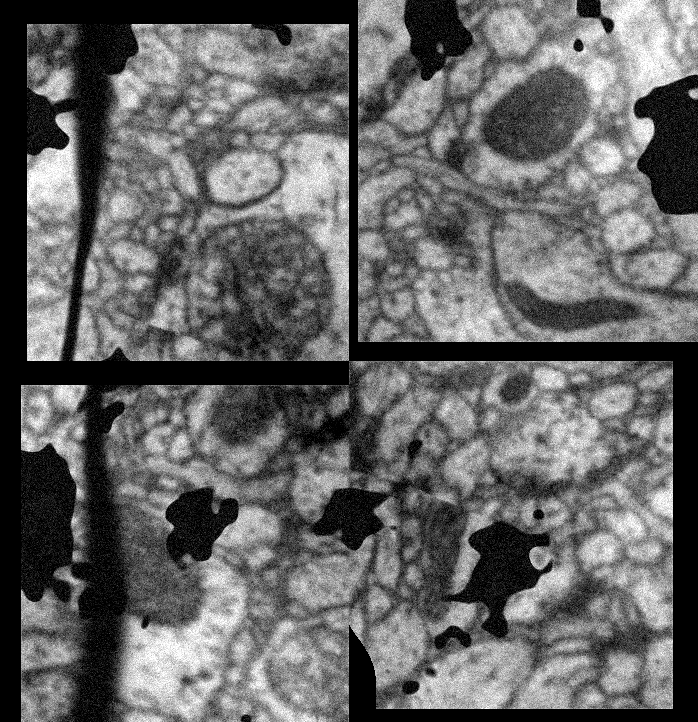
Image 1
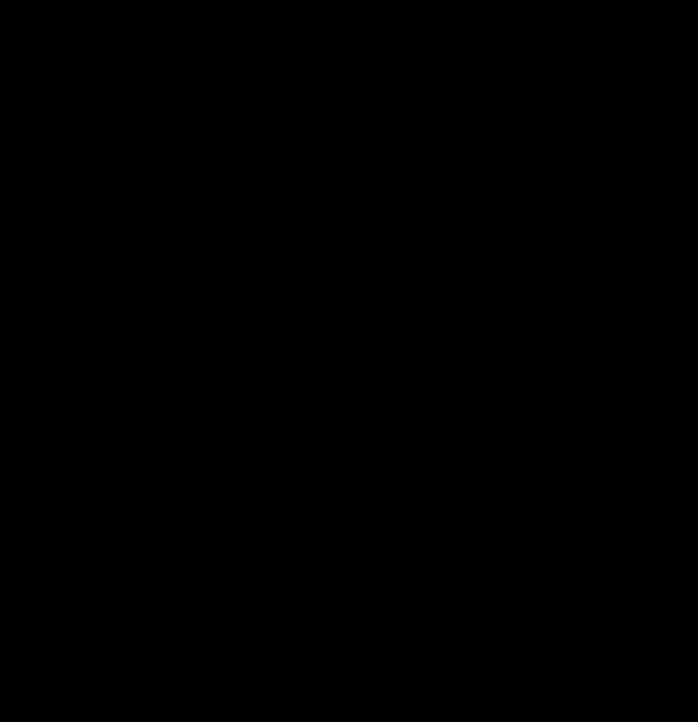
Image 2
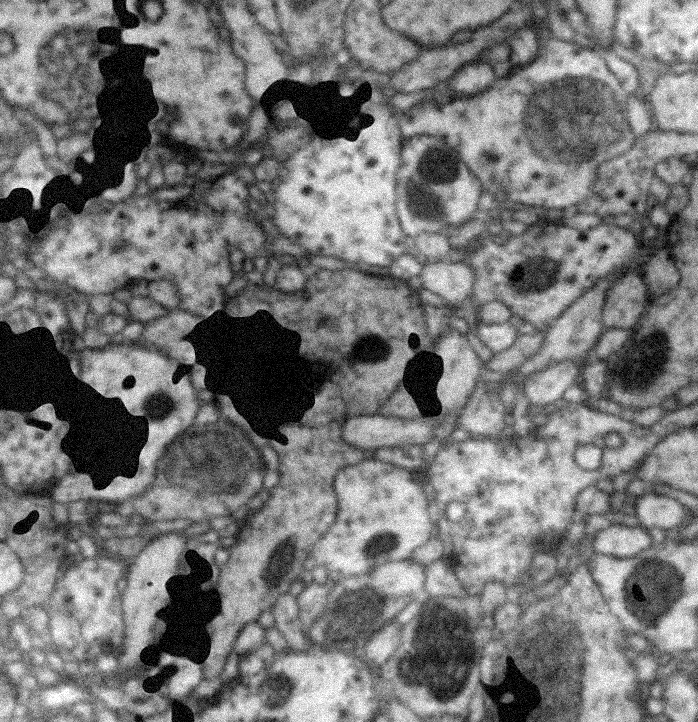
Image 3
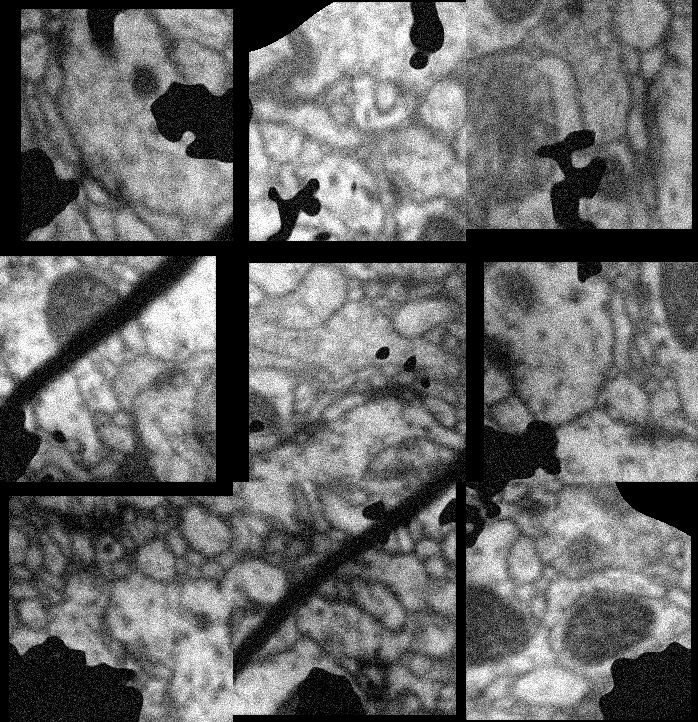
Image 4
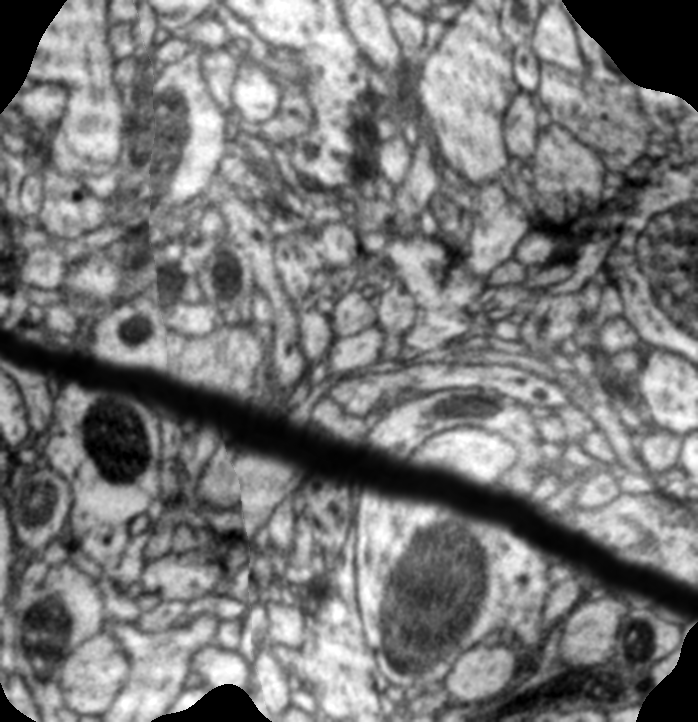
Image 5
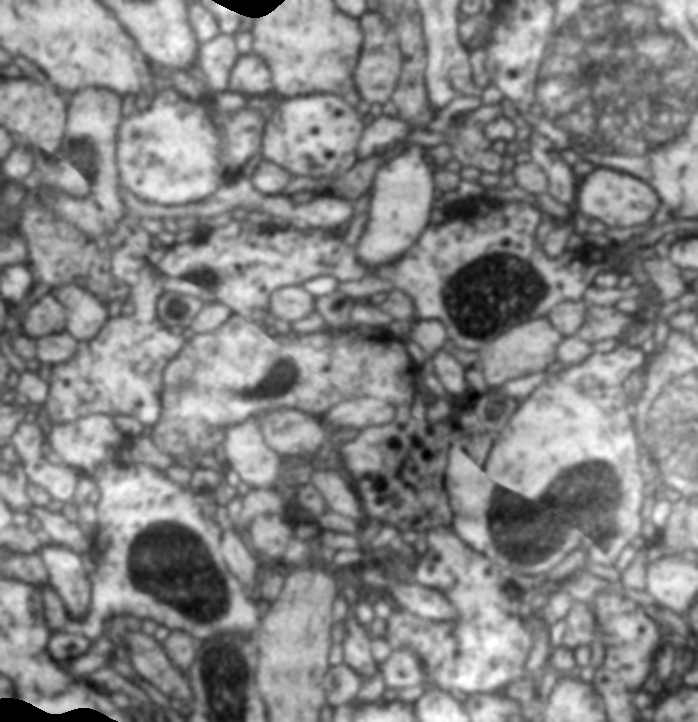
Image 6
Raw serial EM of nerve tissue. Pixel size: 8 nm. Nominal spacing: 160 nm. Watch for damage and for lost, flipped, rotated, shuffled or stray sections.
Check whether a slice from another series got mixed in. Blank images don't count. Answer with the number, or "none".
none

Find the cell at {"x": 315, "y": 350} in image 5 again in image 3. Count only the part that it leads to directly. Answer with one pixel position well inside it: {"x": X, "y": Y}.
{"x": 454, "y": 282}

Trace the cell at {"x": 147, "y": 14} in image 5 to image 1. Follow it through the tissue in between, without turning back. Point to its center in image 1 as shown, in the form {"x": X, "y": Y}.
{"x": 386, "y": 562}

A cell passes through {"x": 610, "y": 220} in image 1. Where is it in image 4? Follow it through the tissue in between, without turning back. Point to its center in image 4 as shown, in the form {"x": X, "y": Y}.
{"x": 185, "y": 14}

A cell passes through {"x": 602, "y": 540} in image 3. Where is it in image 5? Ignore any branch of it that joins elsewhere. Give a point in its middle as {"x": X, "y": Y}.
{"x": 3, "y": 397}

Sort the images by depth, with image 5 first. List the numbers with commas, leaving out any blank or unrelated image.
5, 1, 6, 4, 3

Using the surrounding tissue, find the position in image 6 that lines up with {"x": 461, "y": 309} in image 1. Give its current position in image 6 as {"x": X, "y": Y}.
{"x": 100, "y": 381}

